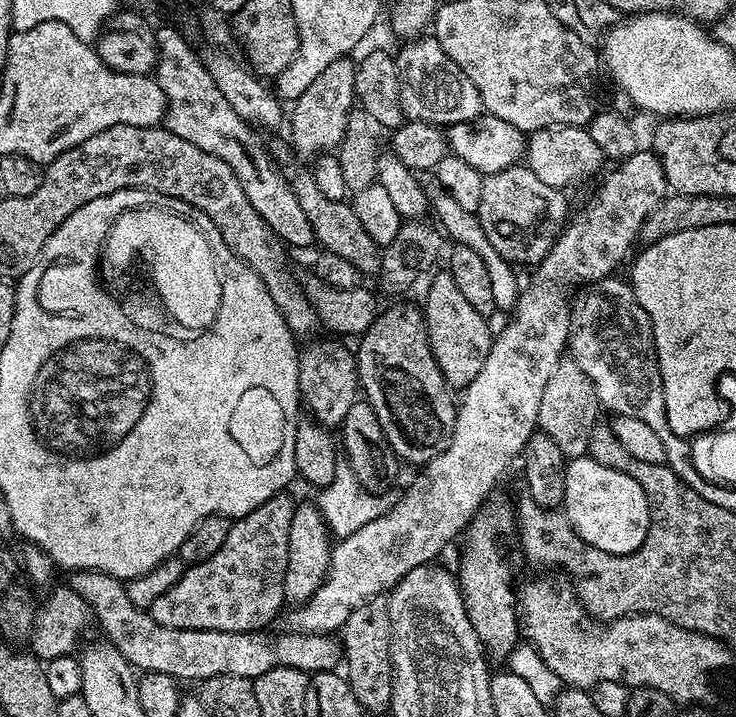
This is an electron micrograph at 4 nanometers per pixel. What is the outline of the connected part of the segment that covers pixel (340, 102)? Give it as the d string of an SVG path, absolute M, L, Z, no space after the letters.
M352 58L332 62L306 90L300 92L300 97L291 105L292 148L302 159L309 160L309 162L315 161L336 150L342 142L348 115L356 104L356 91L354 90L356 65L357 61Z

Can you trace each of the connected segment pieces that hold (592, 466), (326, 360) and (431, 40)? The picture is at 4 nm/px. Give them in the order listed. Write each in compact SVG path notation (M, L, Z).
M591 455L568 460L563 515L573 531L590 546L603 552L625 556L644 544L652 527L652 511L646 494L630 474L602 466Z
M328 338L332 340L316 340L313 339L311 342L313 344L308 344L299 349L300 354L300 369L298 370L298 382L300 383L300 398L303 404L303 407L306 409L307 415L311 417L311 419L315 420L317 424L321 424L322 427L327 428L329 430L336 430L339 429L340 423L344 421L346 418L346 414L350 410L350 406L354 406L354 402L358 398L358 389L360 388L360 375L358 374L358 370L356 369L356 353L350 347L347 348L347 343L341 342L339 339L336 338Z
M424 34L403 45L404 49L395 53L398 66L398 86L402 98L402 110L410 120L421 120L427 124L447 126L458 122L470 122L481 115L482 105L478 86L466 78L462 66L442 50L435 35Z

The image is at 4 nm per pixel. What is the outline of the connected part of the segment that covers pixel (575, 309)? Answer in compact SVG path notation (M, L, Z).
M616 279L597 280L595 284L589 284L575 293L570 304L566 348L571 359L576 361L576 365L592 381L592 389L596 392L601 409L609 408L616 416L633 416L650 426L650 430L664 434L668 432L664 409L664 383L656 357L652 323L646 310L642 310L638 298L632 293L631 283L624 281L623 284Z

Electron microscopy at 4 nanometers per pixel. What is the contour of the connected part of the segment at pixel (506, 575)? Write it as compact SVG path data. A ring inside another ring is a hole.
M500 504L497 508L485 507L468 525L463 533L464 553L460 556L458 583L464 609L474 626L474 634L485 649L496 656L507 657L522 636L522 620L518 615L518 592L512 589L512 572L508 560L500 549L500 536L514 528L514 512L511 507Z

